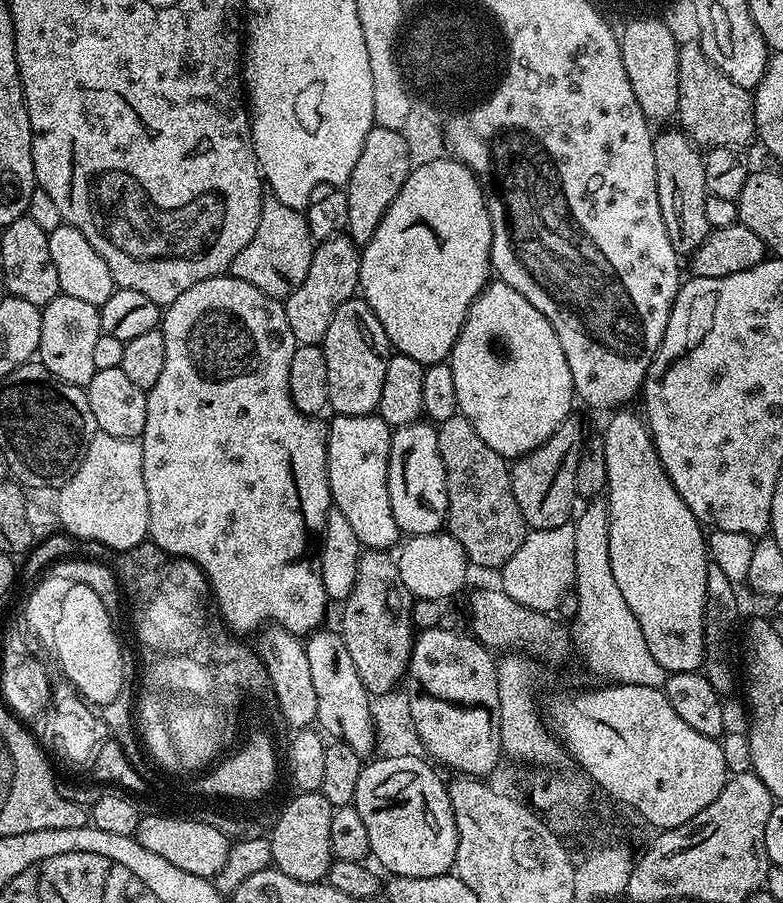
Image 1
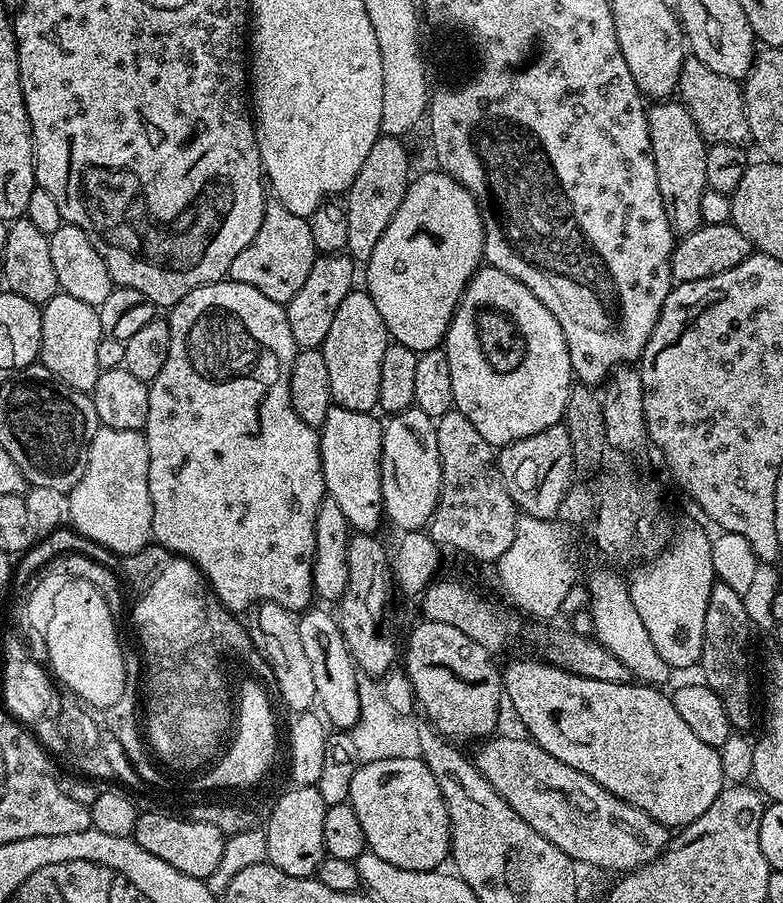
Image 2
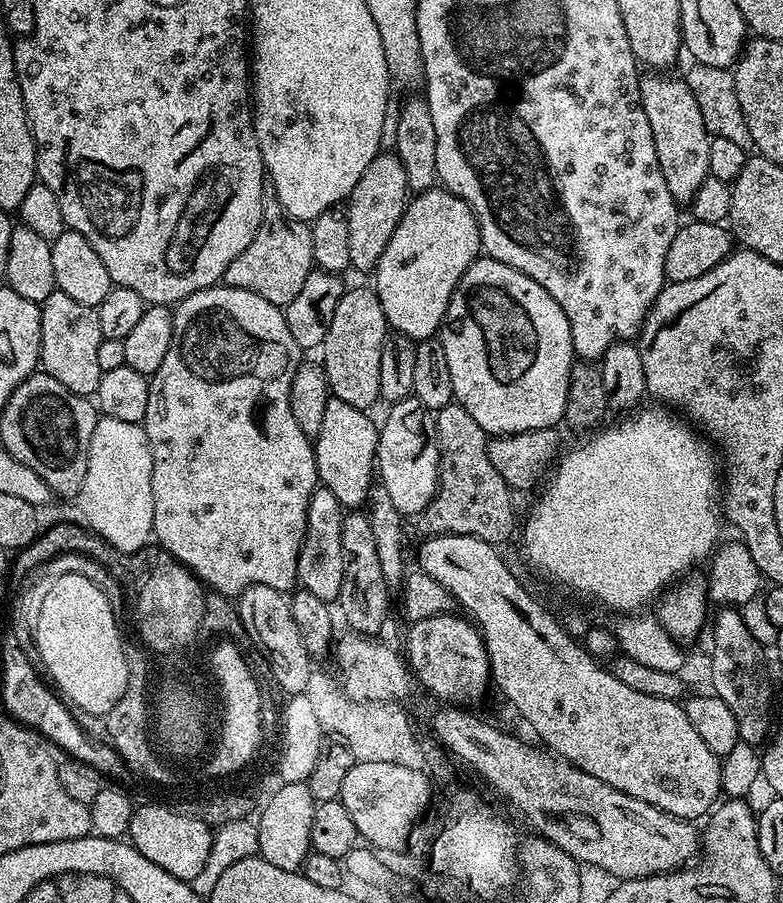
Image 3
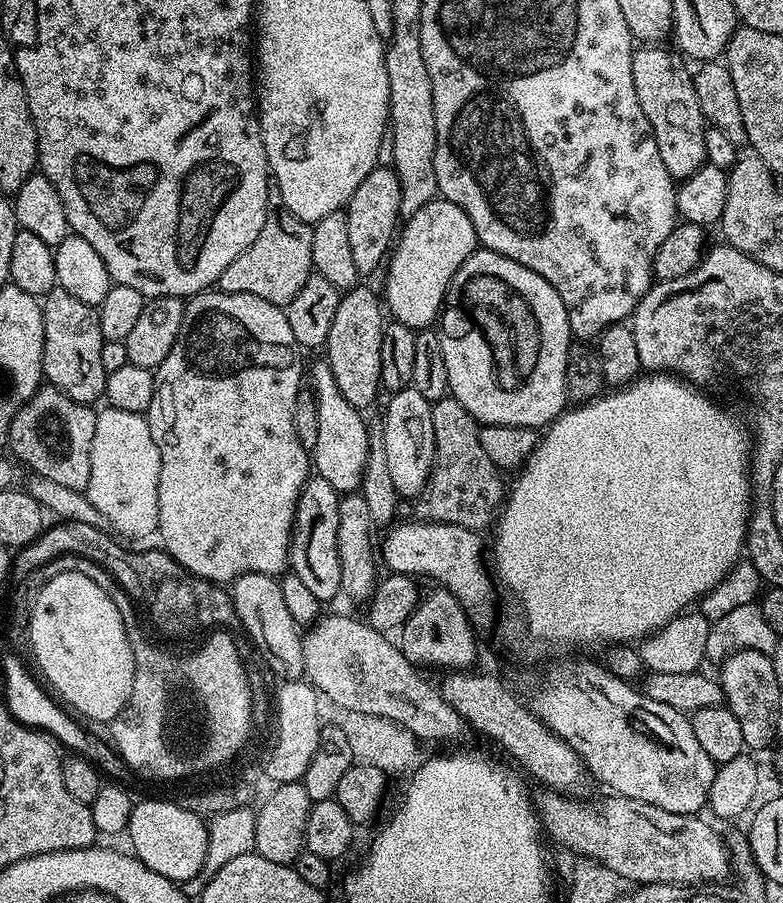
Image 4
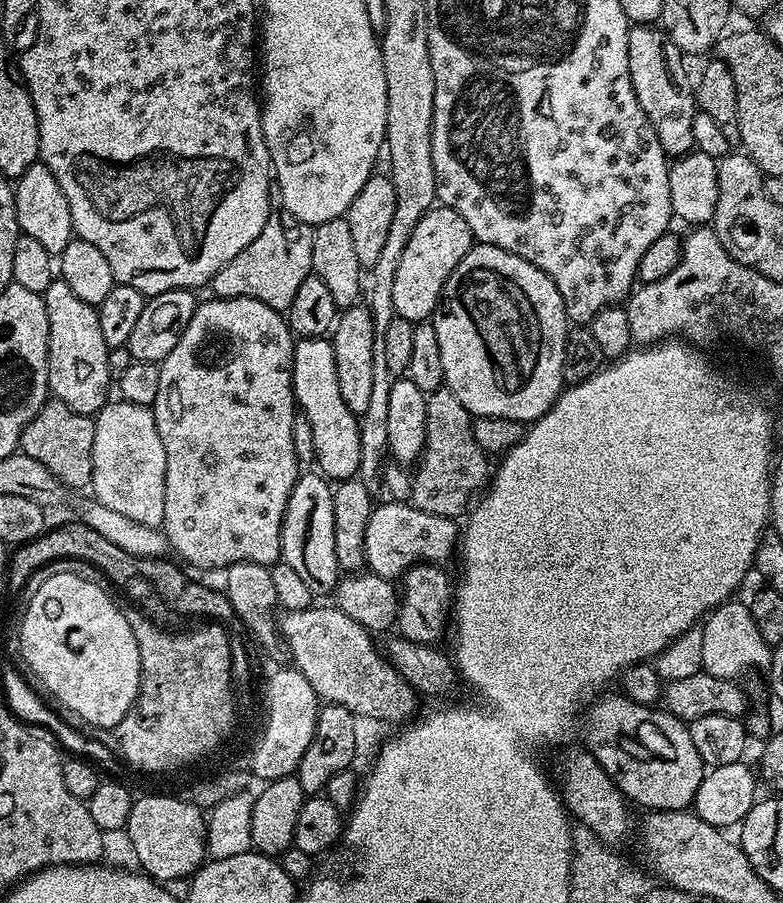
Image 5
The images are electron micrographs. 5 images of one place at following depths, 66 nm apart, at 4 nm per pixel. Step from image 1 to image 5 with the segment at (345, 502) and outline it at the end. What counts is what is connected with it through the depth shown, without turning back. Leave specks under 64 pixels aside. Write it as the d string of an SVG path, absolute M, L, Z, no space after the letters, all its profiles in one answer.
M306 336L295 341L292 349L292 392L299 411L314 430L314 464L329 481L353 479L359 473L360 422L357 413L342 402L338 391L338 374L334 366L331 339Z

